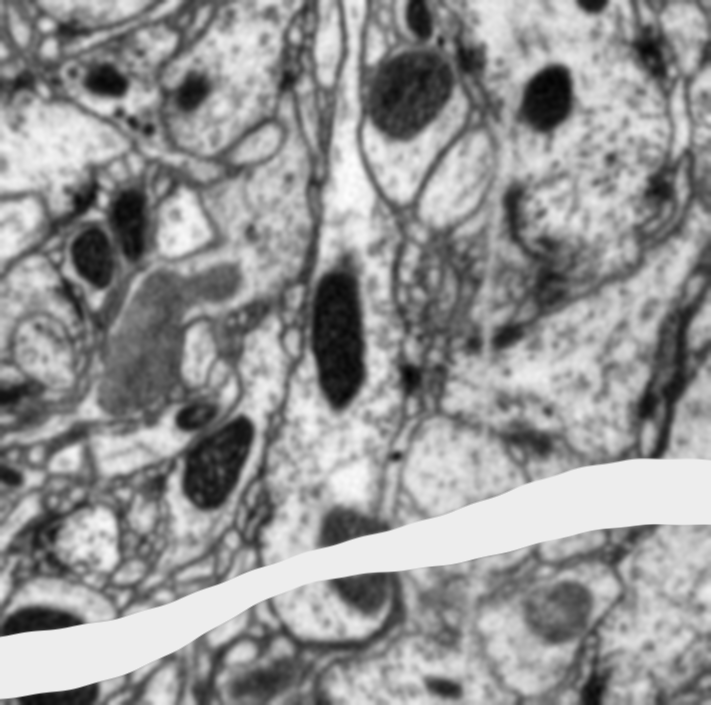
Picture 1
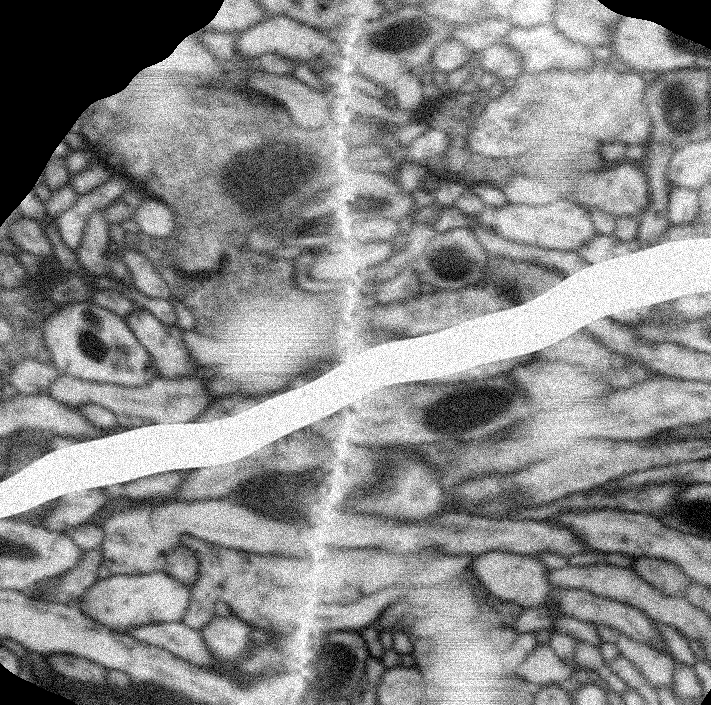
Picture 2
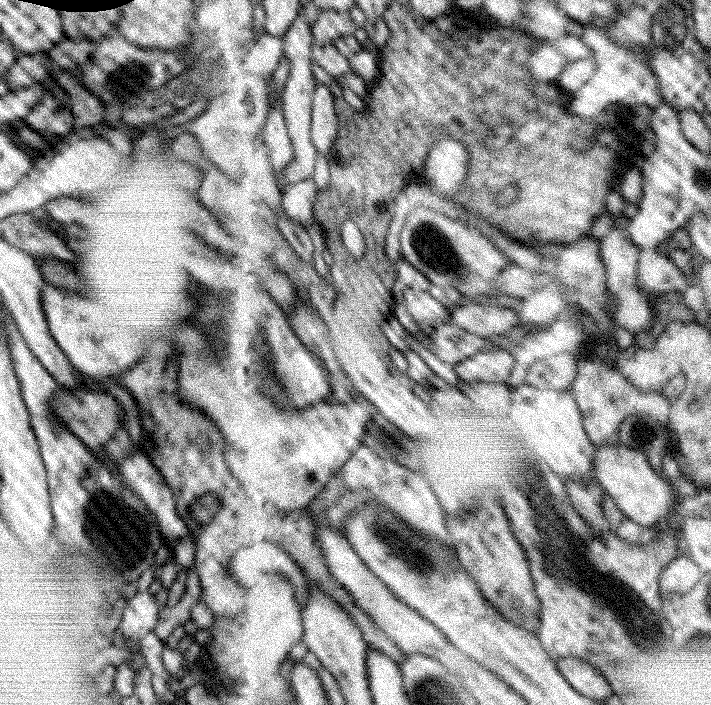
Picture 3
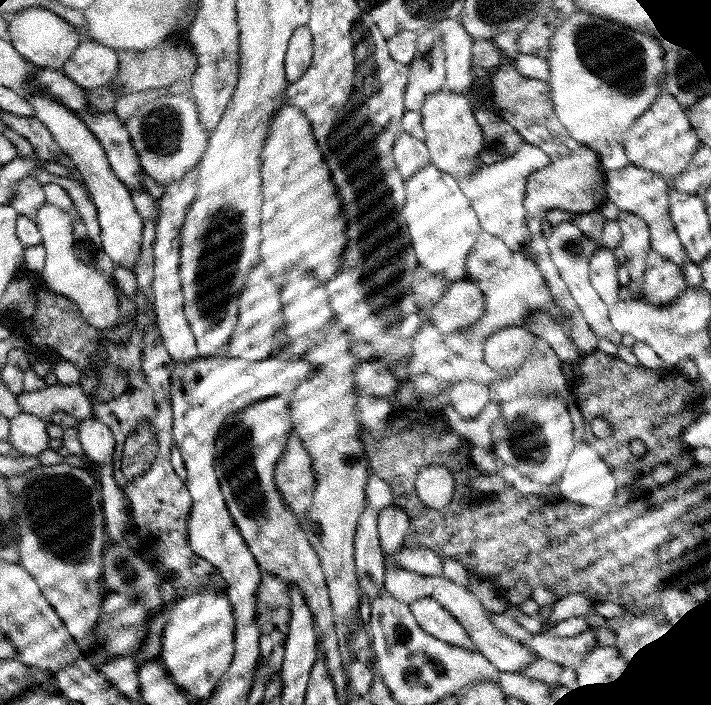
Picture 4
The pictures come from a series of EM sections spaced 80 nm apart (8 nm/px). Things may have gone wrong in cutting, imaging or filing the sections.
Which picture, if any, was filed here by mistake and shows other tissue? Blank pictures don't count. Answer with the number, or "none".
1

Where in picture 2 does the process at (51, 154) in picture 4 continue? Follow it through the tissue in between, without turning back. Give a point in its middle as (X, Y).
(665, 574)

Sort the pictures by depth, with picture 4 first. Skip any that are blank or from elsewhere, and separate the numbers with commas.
4, 3, 2

